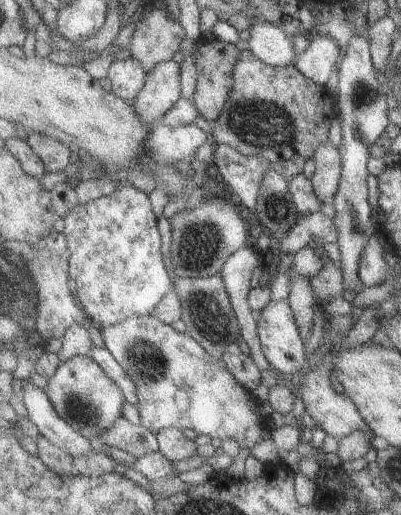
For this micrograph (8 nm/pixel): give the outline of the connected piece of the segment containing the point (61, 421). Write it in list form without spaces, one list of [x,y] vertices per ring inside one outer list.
[[[27,378],[23,381],[22,394],[21,398],[29,411],[28,416],[32,420],[32,423],[38,427],[42,435],[48,437],[48,439],[53,441],[56,445],[62,446],[74,457],[93,450],[92,445],[90,445],[90,440],[82,434],[79,434],[78,431],[76,431],[76,429],[74,429],[74,427],[72,427],[69,422],[57,412],[57,409],[49,400],[48,394],[44,388],[37,387]]]

